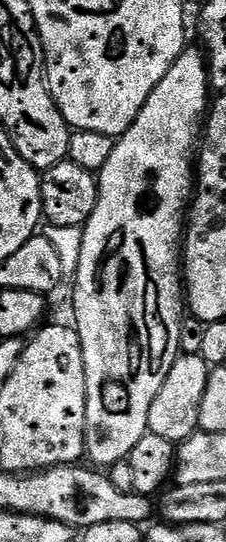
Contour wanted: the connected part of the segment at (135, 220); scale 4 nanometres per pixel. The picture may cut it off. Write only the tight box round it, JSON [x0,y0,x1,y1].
[73,48,209,468]

